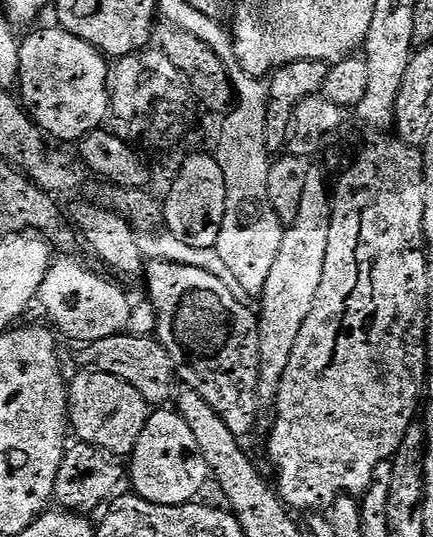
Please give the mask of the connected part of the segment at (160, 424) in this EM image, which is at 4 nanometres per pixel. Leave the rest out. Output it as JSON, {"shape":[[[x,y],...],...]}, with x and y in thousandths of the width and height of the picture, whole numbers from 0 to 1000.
{"shape":[[[365,762],[349,771],[298,862],[296,892],[309,898],[307,912],[330,929],[370,940],[416,944],[423,937],[455,931],[476,892],[487,890],[453,814],[402,762]]]}

